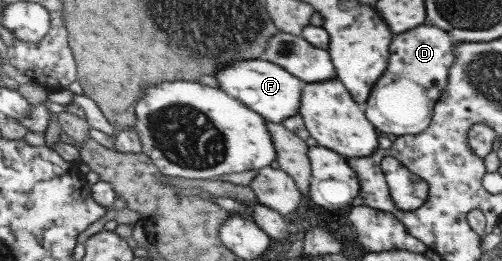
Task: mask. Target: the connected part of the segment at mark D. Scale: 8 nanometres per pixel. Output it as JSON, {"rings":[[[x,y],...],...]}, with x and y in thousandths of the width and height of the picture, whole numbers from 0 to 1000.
{"rings":[[[835,100],[785,146],[777,245],[727,398],[729,441],[767,513],[837,517],[861,471],[869,391],[896,310],[896,261],[910,230],[910,172],[898,134],[873,100]]]}

